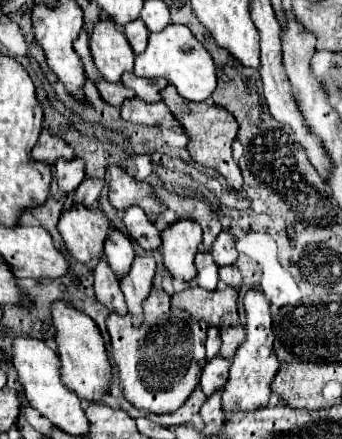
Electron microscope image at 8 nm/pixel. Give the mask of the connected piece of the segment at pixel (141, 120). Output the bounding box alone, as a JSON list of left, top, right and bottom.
[122,99,174,125]

